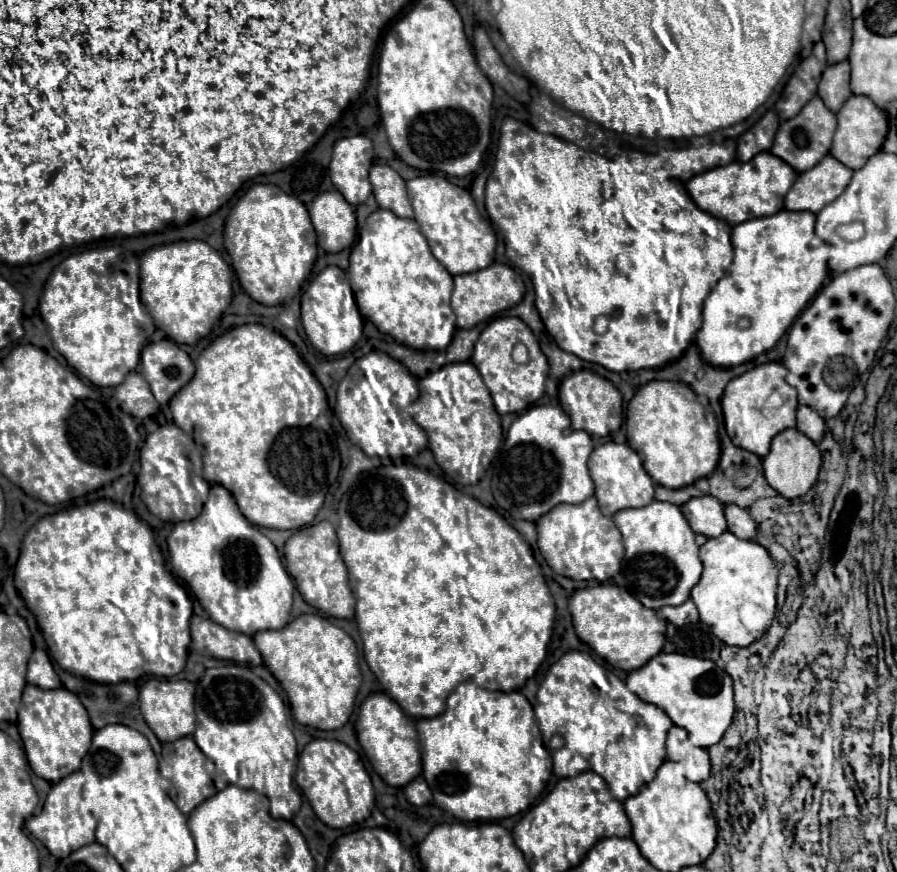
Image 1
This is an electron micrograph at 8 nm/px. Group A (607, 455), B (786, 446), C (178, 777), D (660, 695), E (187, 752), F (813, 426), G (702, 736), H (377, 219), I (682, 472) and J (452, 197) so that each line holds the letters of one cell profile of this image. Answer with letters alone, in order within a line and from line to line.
A
B
C E
D G
F
H
I
J

